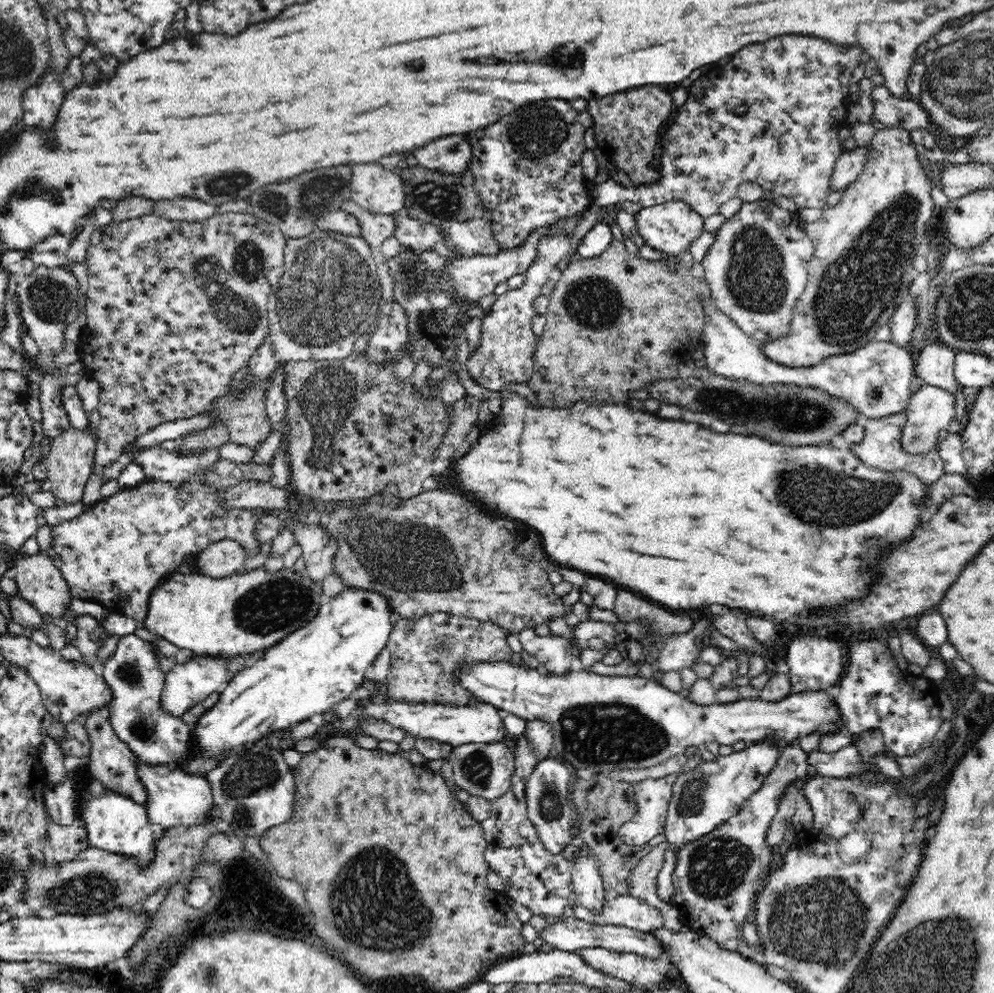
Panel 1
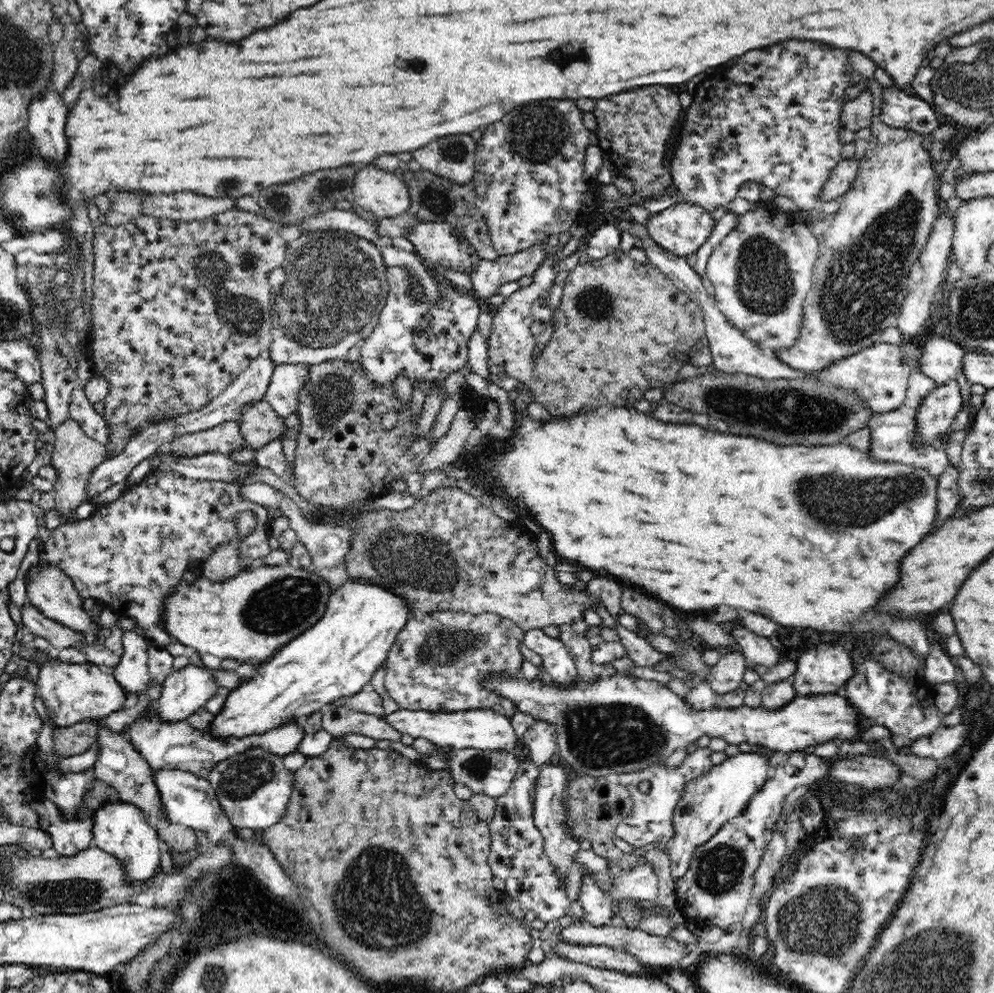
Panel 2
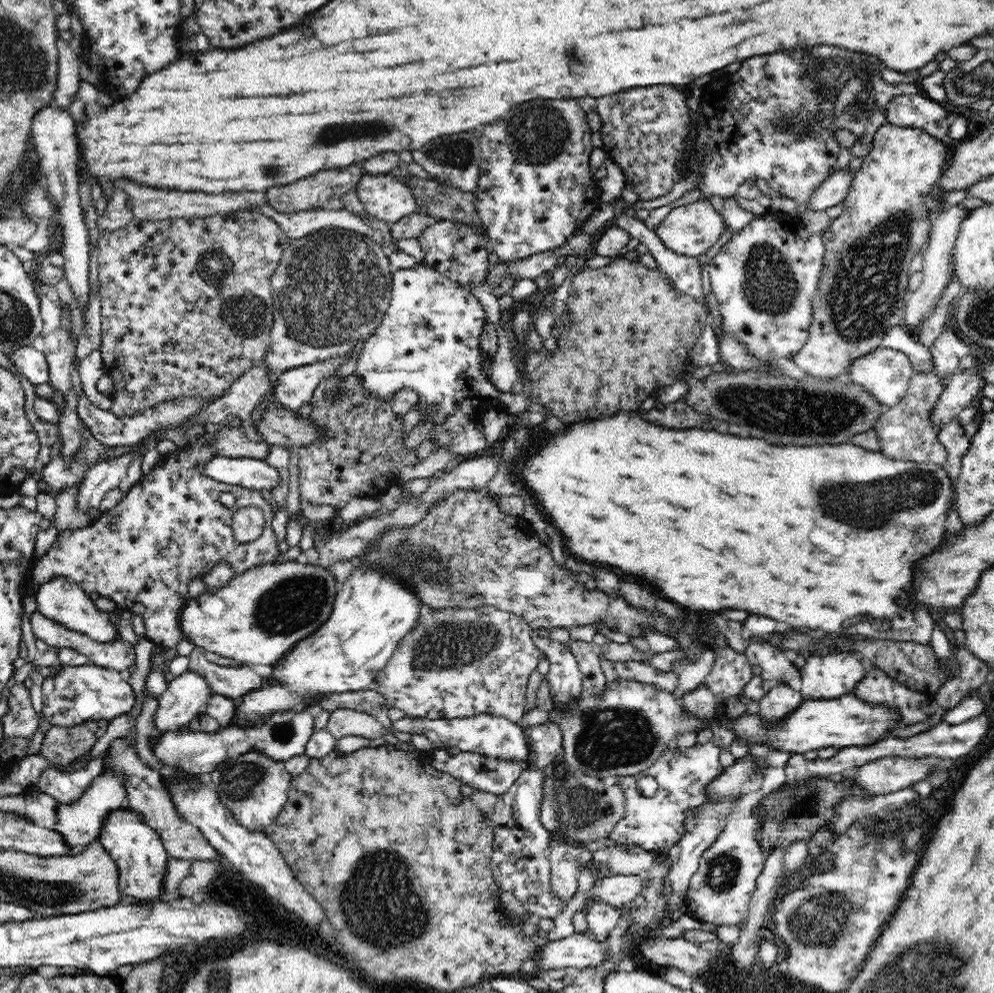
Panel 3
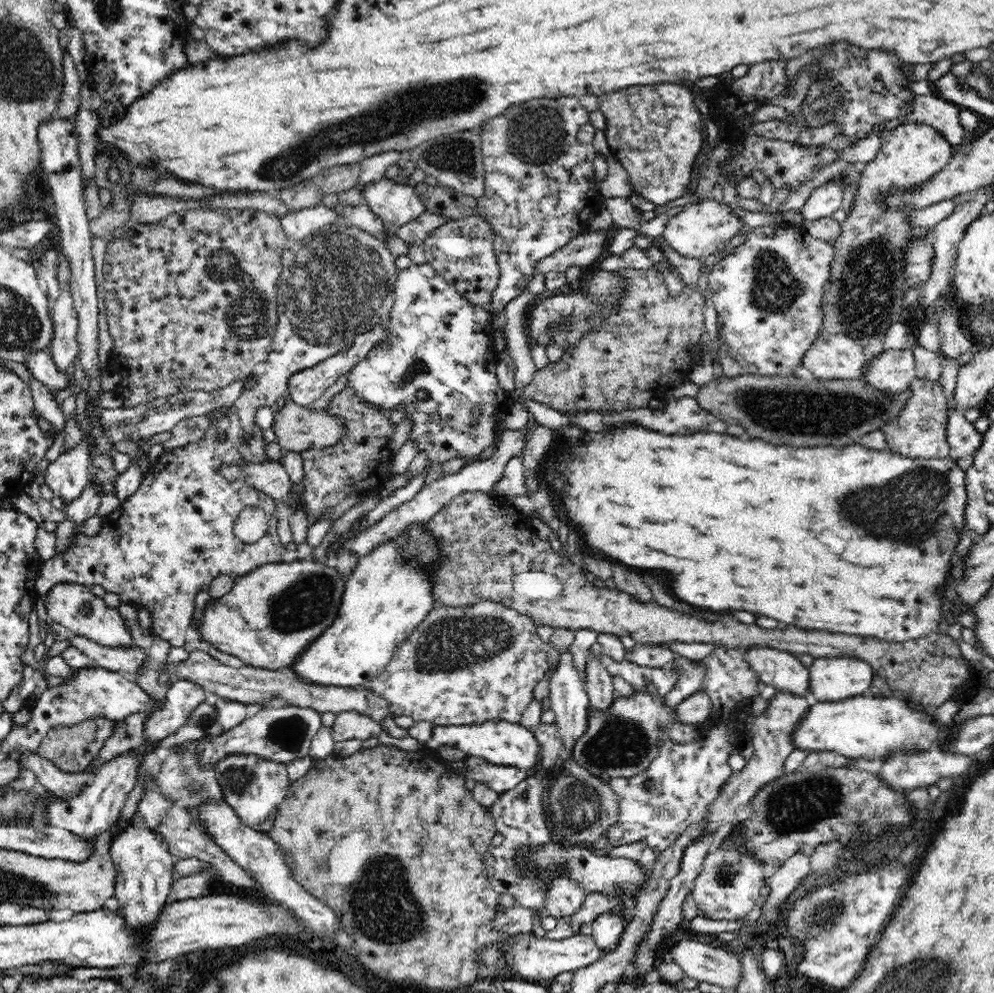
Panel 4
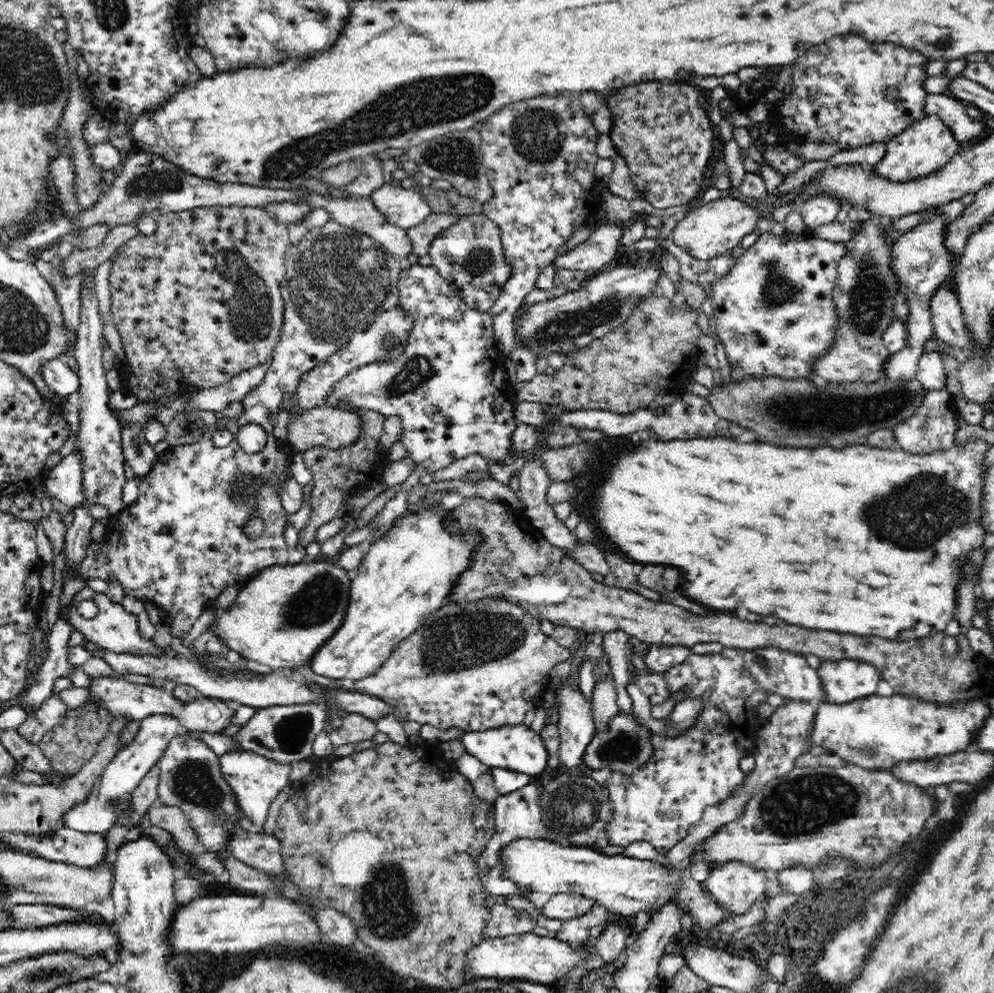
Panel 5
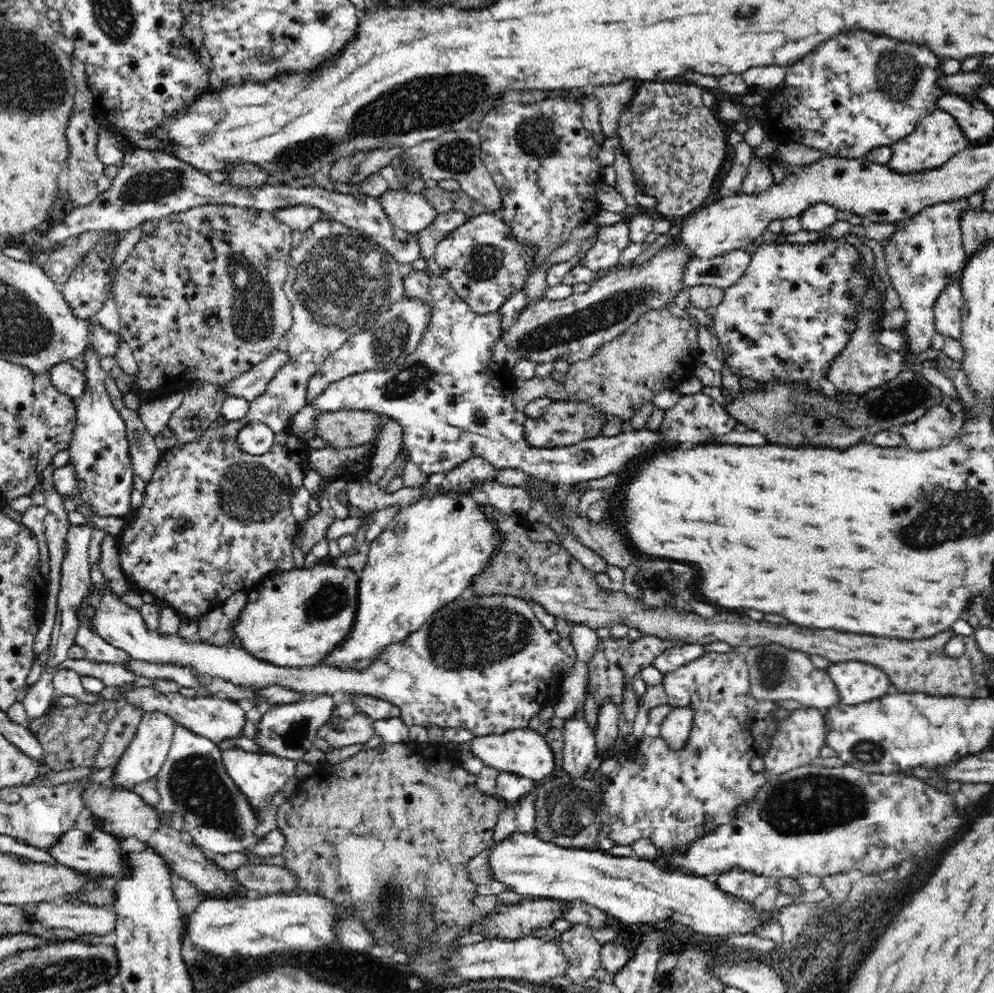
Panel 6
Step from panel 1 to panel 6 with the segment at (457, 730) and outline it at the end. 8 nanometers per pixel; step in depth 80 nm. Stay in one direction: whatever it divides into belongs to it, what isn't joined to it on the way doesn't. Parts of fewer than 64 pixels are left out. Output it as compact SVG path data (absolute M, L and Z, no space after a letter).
M529 727L474 737L470 741L470 748L474 756L478 756L486 767L530 778L534 782L542 782L558 770L552 747L539 732Z

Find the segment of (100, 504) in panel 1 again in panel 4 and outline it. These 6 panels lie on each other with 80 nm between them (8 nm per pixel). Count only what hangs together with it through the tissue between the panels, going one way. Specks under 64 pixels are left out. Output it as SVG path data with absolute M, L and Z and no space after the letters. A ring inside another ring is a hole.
M332 224L324 226L321 230L318 230L315 234L312 234L299 241L290 242L285 251L281 256L282 261L282 272L281 276L277 280L277 329L274 333L273 347L270 351L269 357L265 360L265 374L257 377L257 382L254 387L250 390L244 390L242 394L234 401L234 404L230 408L224 410L224 413L217 419L212 421L209 426L208 432L196 442L187 444L186 446L169 449L158 457L155 463L149 466L144 472L143 479L132 496L127 500L121 502L121 505L110 513L106 518L102 518L102 524L98 534L94 536L88 536L85 534L73 535L70 544L63 553L56 553L52 558L47 561L43 561L44 566L38 572L36 580L34 582L34 592L39 595L45 595L54 584L60 583L74 583L82 584L84 586L92 586L92 584L100 584L104 588L105 592L114 592L118 594L120 602L127 602L133 604L136 608L142 610L148 610L152 618L151 631L155 637L162 638L162 640L168 640L168 643L172 647L182 647L185 644L186 632L190 630L190 625L193 624L194 614L194 598L200 590L206 590L208 586L212 586L212 582L218 578L218 576L230 576L234 578L244 577L245 574L252 573L254 569L257 569L262 565L269 565L270 563L282 563L282 558L286 554L286 547L280 541L278 533L276 533L276 524L278 522L278 513L276 512L276 505L274 505L274 498L265 492L261 492L257 488L253 488L245 483L243 478L240 480L226 480L221 474L219 474L219 468L222 465L230 463L236 463L243 465L244 463L259 463L267 460L265 457L263 446L266 444L259 434L257 434L256 424L254 423L255 412L260 406L272 406L273 404L280 403L288 397L288 384L290 378L301 372L301 370L309 369L310 367L316 366L319 362L325 361L327 358L338 354L340 351L344 351L350 344L354 342L354 338L358 334L364 334L366 331L372 330L374 326L366 326L366 324L378 323L380 319L387 319L389 310L393 308L395 302L395 286L397 281L397 265L396 259L381 240L378 240L374 236L371 236L368 232L359 230L356 227L350 227L344 224ZM220 434L226 435L224 442L216 442L213 436ZM251 506L260 507L267 516L267 531L258 542L254 544L246 544L242 542L233 531L234 523L238 518L241 510Z

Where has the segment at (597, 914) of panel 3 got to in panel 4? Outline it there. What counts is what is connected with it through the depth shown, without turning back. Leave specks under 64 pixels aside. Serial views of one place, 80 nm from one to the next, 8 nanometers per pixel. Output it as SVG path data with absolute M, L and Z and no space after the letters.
M603 912L592 924L591 937L594 939L596 946L600 948L600 951L606 954L617 947L623 930L624 922L621 913Z

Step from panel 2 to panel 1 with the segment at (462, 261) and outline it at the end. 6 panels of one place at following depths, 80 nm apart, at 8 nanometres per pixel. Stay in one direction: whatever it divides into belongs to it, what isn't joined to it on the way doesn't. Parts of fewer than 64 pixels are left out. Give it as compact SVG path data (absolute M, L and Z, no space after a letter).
M397 213L394 214L394 221L396 221L394 237L403 246L416 252L422 252L426 248L436 250L438 254L445 256L445 260L448 261L459 256L445 246L444 237L440 235L438 227L410 216L399 216Z

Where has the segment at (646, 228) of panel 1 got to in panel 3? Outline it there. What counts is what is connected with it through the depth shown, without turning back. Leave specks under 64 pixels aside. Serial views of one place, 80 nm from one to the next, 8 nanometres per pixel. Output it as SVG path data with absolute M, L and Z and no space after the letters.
M700 199L687 206L673 208L667 214L665 221L660 222L660 226L654 231L666 248L673 250L676 254L689 257L698 257L706 254L708 249L716 242L720 241L720 236L724 236L724 218L714 212L714 208L709 201Z

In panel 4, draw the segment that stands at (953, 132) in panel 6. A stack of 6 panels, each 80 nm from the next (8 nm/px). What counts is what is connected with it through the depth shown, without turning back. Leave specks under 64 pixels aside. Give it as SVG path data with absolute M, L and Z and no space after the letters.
M927 124L898 125L896 129L882 132L881 144L876 158L866 164L862 172L861 189L854 196L852 209L848 218L840 223L842 232L830 243L834 247L832 276L824 285L822 294L822 310L824 320L812 346L804 353L801 364L810 370L818 379L858 380L866 376L866 368L885 351L883 338L891 324L908 321L908 311L904 308L904 298L908 289L906 275L903 272L903 246L907 240L920 236L923 229L915 229L909 224L908 212L914 208L887 210L881 208L880 198L886 191L894 191L895 187L918 187L934 178L942 171L954 156L955 146L950 144L932 126Z

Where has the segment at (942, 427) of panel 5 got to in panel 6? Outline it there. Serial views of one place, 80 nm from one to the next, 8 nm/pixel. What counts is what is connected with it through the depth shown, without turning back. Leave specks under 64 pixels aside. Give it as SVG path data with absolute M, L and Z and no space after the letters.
M944 394L937 405L931 406L918 420L899 426L896 432L902 436L904 446L910 450L933 450L935 447L946 446L954 439L964 422L965 411L960 400Z

